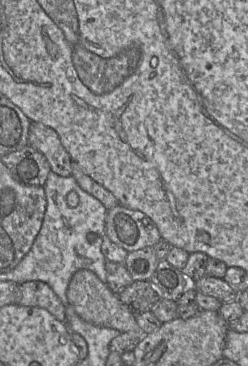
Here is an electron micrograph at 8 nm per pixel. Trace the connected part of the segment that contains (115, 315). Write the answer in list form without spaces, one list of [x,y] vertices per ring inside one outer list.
[[[82,269],[72,276],[67,290],[67,298],[73,305],[77,315],[92,325],[112,328],[120,333],[141,333],[135,314],[119,300],[118,296],[109,289],[107,284],[103,283],[90,270]]]

